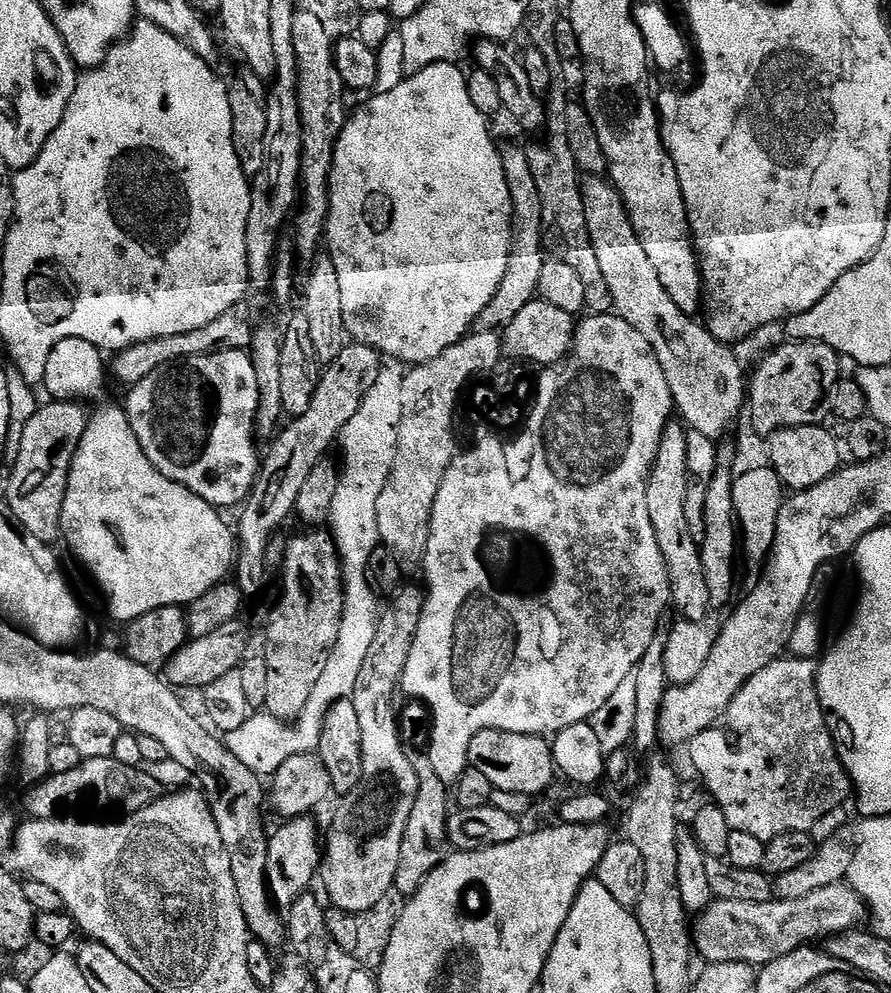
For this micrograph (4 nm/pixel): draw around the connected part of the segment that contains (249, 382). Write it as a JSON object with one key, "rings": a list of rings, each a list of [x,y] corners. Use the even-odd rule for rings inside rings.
{"rings":[[[226,350],[225,352],[215,352],[209,356],[191,356],[185,360],[174,360],[170,364],[164,364],[158,370],[154,370],[154,374],[146,374],[146,378],[142,378],[142,382],[131,385],[129,392],[132,393],[128,396],[128,404],[126,403],[128,421],[146,454],[146,458],[150,458],[150,462],[161,474],[176,484],[186,486],[191,492],[198,494],[198,498],[202,498],[217,510],[232,508],[235,504],[236,508],[244,504],[252,492],[262,463],[261,457],[259,455],[256,457],[256,440],[258,441],[256,415],[258,414],[258,398],[260,397],[258,394],[258,377],[254,374],[254,362],[247,351]]]}

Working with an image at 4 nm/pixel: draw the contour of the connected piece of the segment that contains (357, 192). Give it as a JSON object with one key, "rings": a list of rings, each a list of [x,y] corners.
{"rings":[[[438,62],[434,66],[426,66],[418,74],[413,76],[405,75],[403,82],[398,86],[394,86],[394,90],[389,92],[376,92],[360,109],[353,111],[349,115],[348,121],[344,124],[342,134],[336,143],[334,150],[334,162],[328,177],[330,178],[330,210],[328,211],[328,230],[326,233],[326,252],[331,256],[334,266],[338,270],[338,282],[342,289],[342,318],[346,318],[346,330],[349,337],[357,344],[365,344],[374,350],[378,350],[381,357],[388,358],[393,356],[396,360],[401,360],[404,366],[415,366],[425,364],[434,358],[438,358],[438,354],[442,354],[446,350],[450,350],[450,346],[454,346],[459,340],[464,339],[473,331],[478,314],[482,314],[482,310],[486,310],[486,306],[490,306],[490,298],[494,298],[494,294],[498,290],[498,286],[502,286],[502,278],[506,275],[506,266],[510,262],[510,250],[512,249],[512,195],[510,194],[510,186],[506,182],[506,170],[502,166],[502,158],[500,157],[500,148],[498,144],[492,141],[492,132],[488,129],[490,124],[489,117],[483,116],[474,106],[474,101],[470,98],[470,90],[468,89],[468,78],[465,69],[460,69],[459,63],[451,64],[450,62]]]}

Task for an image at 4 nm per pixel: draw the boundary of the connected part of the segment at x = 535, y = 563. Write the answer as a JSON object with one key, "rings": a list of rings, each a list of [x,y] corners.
{"rings":[[[484,528],[484,532],[480,532],[480,544],[476,544],[476,560],[480,560],[480,568],[484,568],[492,592],[512,596],[512,600],[540,600],[540,596],[552,588],[552,580],[556,580],[552,556],[548,556],[546,546],[535,542],[516,544],[516,540],[518,534],[513,528]]]}

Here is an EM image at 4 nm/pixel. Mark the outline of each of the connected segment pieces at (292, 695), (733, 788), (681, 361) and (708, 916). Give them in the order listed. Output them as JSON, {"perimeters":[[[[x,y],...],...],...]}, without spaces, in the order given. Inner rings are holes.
{"perimeters":[[[[300,530],[297,536],[292,536],[288,540],[288,545],[284,548],[284,585],[280,588],[280,601],[272,608],[272,613],[268,616],[268,629],[264,632],[264,650],[262,657],[266,666],[266,702],[264,708],[269,712],[271,719],[276,722],[292,722],[297,716],[302,714],[306,702],[312,696],[314,686],[320,681],[320,675],[324,669],[324,662],[328,659],[331,650],[336,645],[338,630],[342,626],[342,610],[344,609],[344,569],[340,567],[340,552],[336,549],[336,541],[332,538],[331,531],[328,530]]],[[[777,658],[738,690],[734,702],[715,726],[699,732],[690,741],[692,760],[708,787],[711,799],[726,814],[732,830],[752,834],[767,842],[791,832],[811,833],[827,812],[832,812],[850,796],[848,771],[840,761],[829,717],[820,705],[816,685],[816,660]]],[[[589,176],[580,189],[586,206],[586,230],[590,230],[594,255],[610,286],[615,315],[630,322],[630,326],[650,342],[658,362],[662,362],[666,382],[670,382],[670,394],[679,419],[691,431],[719,441],[720,435],[746,408],[746,372],[744,376],[739,358],[729,345],[715,340],[699,319],[682,314],[682,310],[670,302],[670,294],[666,294],[658,273],[650,266],[650,258],[646,258],[646,250],[642,250],[642,242],[638,242],[624,197],[611,179]]],[[[841,882],[834,886],[822,886],[822,890],[814,890],[814,894],[806,894],[806,898],[797,900],[781,900],[774,898],[770,902],[730,902],[713,899],[712,905],[695,917],[691,929],[695,951],[708,964],[725,964],[726,962],[742,962],[753,966],[763,966],[790,954],[794,950],[823,941],[839,932],[853,931],[866,920],[866,905],[852,885]]]]}

